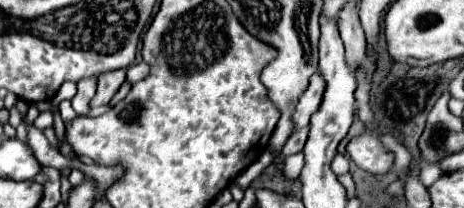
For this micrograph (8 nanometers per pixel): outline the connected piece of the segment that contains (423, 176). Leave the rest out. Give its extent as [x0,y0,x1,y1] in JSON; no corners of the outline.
[418,163,442,187]

